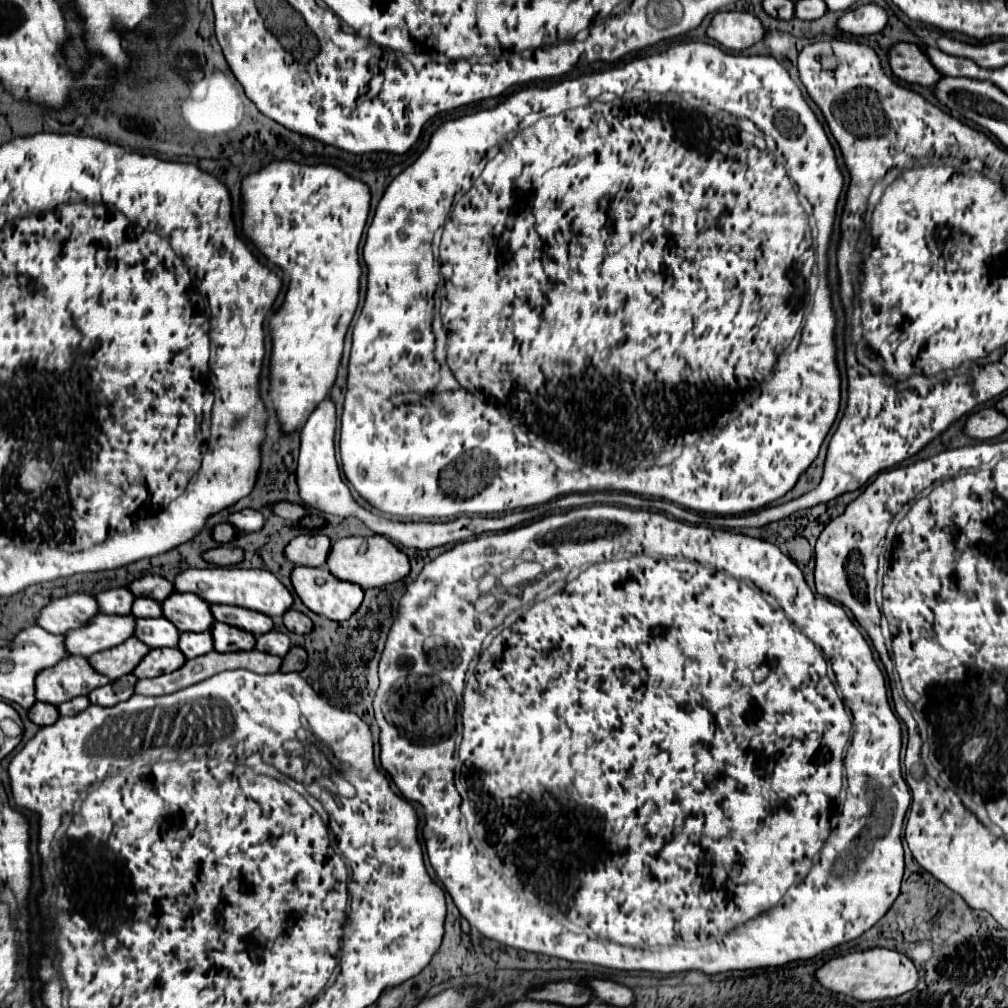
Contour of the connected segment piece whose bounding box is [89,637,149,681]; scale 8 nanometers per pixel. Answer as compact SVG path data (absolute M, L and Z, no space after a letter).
M131 637L127 643L121 643L119 647L111 647L107 651L99 651L89 657L91 667L99 671L101 675L107 675L111 681L131 673L135 665L149 653L147 645L143 645L139 639Z

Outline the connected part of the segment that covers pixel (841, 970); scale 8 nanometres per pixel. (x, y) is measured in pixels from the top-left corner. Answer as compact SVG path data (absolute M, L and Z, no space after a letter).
M881 947L847 953L843 957L833 957L827 963L823 963L819 969L815 969L813 977L825 989L833 993L845 993L859 1001L897 997L897 995L911 991L917 985L917 969L913 961L899 951L881 949Z

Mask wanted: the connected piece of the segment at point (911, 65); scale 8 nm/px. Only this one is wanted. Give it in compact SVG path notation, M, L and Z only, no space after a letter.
M893 43L889 47L889 67L897 79L921 87L931 87L941 79L925 53L913 43Z

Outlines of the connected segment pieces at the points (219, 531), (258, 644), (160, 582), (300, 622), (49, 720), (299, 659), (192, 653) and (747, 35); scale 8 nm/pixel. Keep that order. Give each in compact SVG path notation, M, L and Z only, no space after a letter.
M219 523L217 527L213 527L211 537L213 537L217 543L225 545L225 543L233 541L233 537L235 537L235 527L231 527L229 523Z
M269 631L267 635L259 635L255 641L255 649L263 651L263 653L279 655L279 657L283 657L289 651L289 647L291 647L289 637L279 631Z
M147 575L141 579L135 579L133 583L127 585L127 589L135 595L135 597L147 597L147 599L155 599L155 601L163 601L173 593L173 585L171 581L157 577L157 575Z
M289 609L289 611L283 615L283 625L287 627L287 631L299 633L299 635L305 635L305 633L309 633L309 631L313 629L309 617L303 615L303 613L299 613L299 611L295 611L295 609Z
M35 703L31 709L29 709L29 719L35 723L35 725L39 725L39 727L43 727L43 725L53 725L57 719L59 719L59 711L57 711L57 707L53 707L53 705L49 705L49 703Z
M291 647L291 651L283 657L283 663L281 663L281 671L283 673L289 673L289 671L301 671L305 667L305 649L303 647Z
M203 631L203 633L181 633L177 647L187 659L193 659L193 657L209 653L213 649L213 639L211 639L209 631Z
M721 11L717 13L709 27L707 37L715 39L719 45L731 51L743 51L763 37L763 27L757 17L741 11Z

